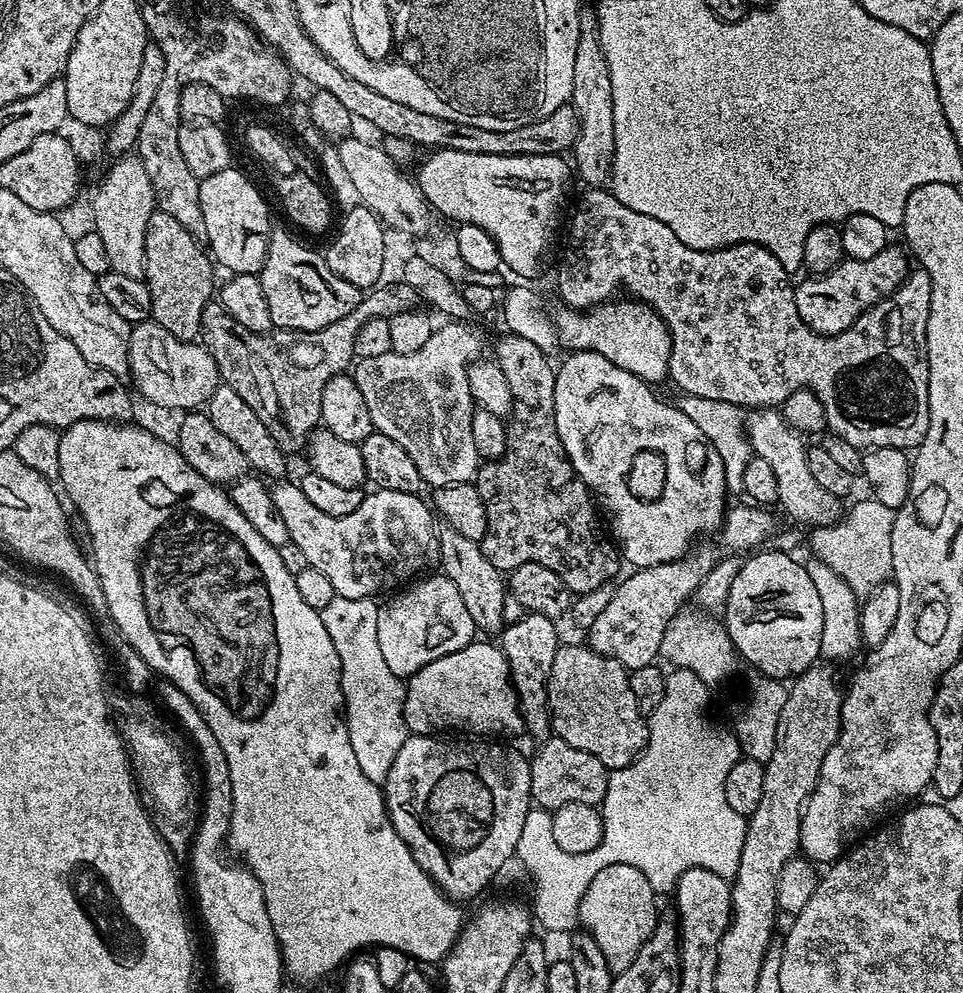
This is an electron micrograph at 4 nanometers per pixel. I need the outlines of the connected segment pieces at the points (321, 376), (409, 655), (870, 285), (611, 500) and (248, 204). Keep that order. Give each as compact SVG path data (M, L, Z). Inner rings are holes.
M403 282L397 284L385 283L377 286L361 299L354 310L346 318L334 322L317 332L293 332L291 330L273 330L267 334L246 330L218 302L210 302L206 310L202 310L199 339L220 371L220 379L235 390L240 397L260 416L261 422L270 430L272 437L278 442L280 449L286 454L292 452L303 453L313 432L321 427L320 415L322 414L322 392L326 384L335 376L345 375L354 360L354 338L358 338L358 330L370 322L375 316L391 318L394 314L413 311L417 307L418 297L410 285Z
M443 574L432 575L425 575L409 583L403 590L397 591L393 595L397 596L389 604L380 604L378 646L382 650L382 658L386 658L386 666L390 666L392 673L401 678L414 675L418 670L422 670L422 666L446 654L462 650L467 644L473 643L475 636L472 635L477 635L478 632L474 618L470 618L466 605L462 603L462 594L458 594L458 586L454 586L454 582Z
M889 246L882 254L874 254L869 260L843 259L840 265L824 276L809 275L808 280L795 285L798 314L810 330L823 336L837 336L846 331L867 308L874 307L896 291L908 276L909 257L903 247ZM905 256L905 257L904 257ZM908 259L908 260L907 260Z
M573 351L556 368L554 422L558 426L558 438L562 438L562 446L574 466L578 479L588 487L599 511L606 517L611 539L618 545L621 557L627 563L629 560L633 569L669 564L688 555L693 547L692 539L695 536L700 536L703 532L713 531L712 533L715 533L723 525L726 511L724 496L729 495L726 474L722 466L722 458L718 458L718 450L714 450L714 446L705 438L702 430L698 430L698 426L694 426L694 422L690 422L690 418L686 418L683 407L678 406L678 408L675 408L674 405L667 404L662 397L656 396L656 391L657 389L653 385L640 380L634 374L630 374L630 370L622 370L622 366L614 366L614 362L602 358L602 354L597 352Z
M229 166L200 181L200 201L202 218L206 218L206 244L215 263L232 274L259 273L268 253L268 237L274 231L263 194L235 166Z

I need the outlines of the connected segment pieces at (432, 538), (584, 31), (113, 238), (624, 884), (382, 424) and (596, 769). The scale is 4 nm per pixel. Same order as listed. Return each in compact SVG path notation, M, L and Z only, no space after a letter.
M385 488L372 490L372 493L369 491L365 495L362 506L358 506L354 514L334 518L330 514L322 514L322 510L318 510L318 506L313 506L306 498L306 494L302 494L299 490L273 493L276 509L282 514L282 522L288 531L289 541L294 546L300 547L302 554L306 554L309 568L322 570L322 574L326 574L337 596L342 598L379 597L379 592L384 592L387 588L396 590L415 581L417 577L431 569L428 568L431 564L435 565L439 561L438 524L434 519L433 509L425 501L424 505L420 498L415 492L399 492Z
M584 14L580 17L580 33L578 34L578 50L574 56L574 82L572 83L572 99L570 106L575 109L580 119L580 133L576 139L574 168L580 171L580 176L588 186L604 186L609 183L612 162L616 151L614 142L614 102L612 101L612 87L610 86L610 70L606 66L606 58L602 54L600 33L595 15Z
M135 154L121 155L116 165L109 170L96 197L92 200L92 216L96 219L94 230L102 238L106 246L106 254L110 257L110 269L118 274L127 274L130 278L141 278L144 275L144 259L146 258L146 222L150 222L150 214L157 211L154 198L154 186L150 186L150 177L146 174L146 166L142 166L140 157Z
M612 865L601 870L582 895L579 909L579 927L592 936L613 974L619 974L638 958L638 950L656 929L656 900L658 893L651 888L646 875L630 865Z
M444 323L441 328L439 325L432 331L426 346L422 346L422 350L414 350L414 354L391 351L379 358L357 359L354 364L354 379L362 390L366 410L370 410L373 429L386 434L386 438L394 438L394 442L410 454L414 466L418 466L418 474L422 474L425 485L433 489L475 481L482 463L480 455L474 450L474 438L470 435L474 401L468 381L468 366L481 355L480 336L471 332L467 323Z
M557 735L545 739L541 744L544 745L530 756L532 798L539 807L555 810L566 806L566 802L582 802L593 806L604 803L610 770L598 762L594 754L586 754L586 750L570 746L570 742Z

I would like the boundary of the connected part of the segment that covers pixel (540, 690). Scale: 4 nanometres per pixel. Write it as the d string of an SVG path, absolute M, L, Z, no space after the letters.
M528 612L521 615L518 622L508 624L498 636L498 647L504 652L508 673L512 676L512 689L516 691L516 696L520 700L520 713L524 719L525 729L540 736L539 738L547 737L550 732L548 679L554 654L562 643L562 637L556 633L556 624L557 621L553 617Z

